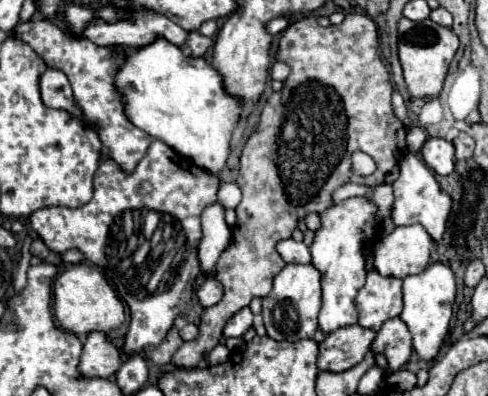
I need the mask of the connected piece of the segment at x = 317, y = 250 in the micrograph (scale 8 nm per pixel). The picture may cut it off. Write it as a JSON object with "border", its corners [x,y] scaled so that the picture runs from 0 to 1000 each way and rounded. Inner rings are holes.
{"border":[[[721,497],[668,528],[656,548],[660,573],[656,583],[648,583],[643,614],[635,619],[635,639],[639,639],[639,669],[652,679],[660,715],[660,780],[652,795],[652,826],[668,846],[680,841],[684,831],[734,816],[734,785],[725,755],[742,730],[742,720],[750,715],[750,679],[746,679],[750,659],[742,629],[779,604],[779,578],[775,568],[766,568],[770,533],[775,528],[758,497]]]}

